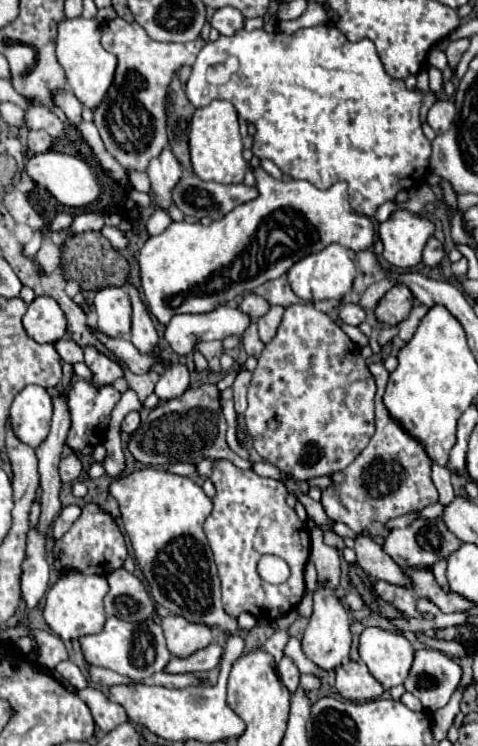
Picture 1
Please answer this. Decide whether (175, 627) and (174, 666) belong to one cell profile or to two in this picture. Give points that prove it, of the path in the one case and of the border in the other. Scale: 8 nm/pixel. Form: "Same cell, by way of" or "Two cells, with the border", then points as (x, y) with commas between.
Two cells, with the border (172, 657), (178, 659), (189, 658), (195, 652), (206, 648), (211, 642), (216, 641)

